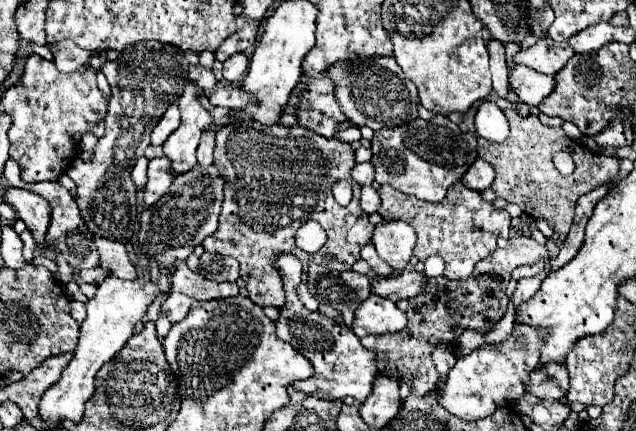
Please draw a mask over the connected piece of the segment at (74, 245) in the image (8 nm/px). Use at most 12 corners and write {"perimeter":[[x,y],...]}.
{"perimeter":[[57,181],[29,185],[51,203],[47,241],[77,271],[99,267],[93,235]]}

